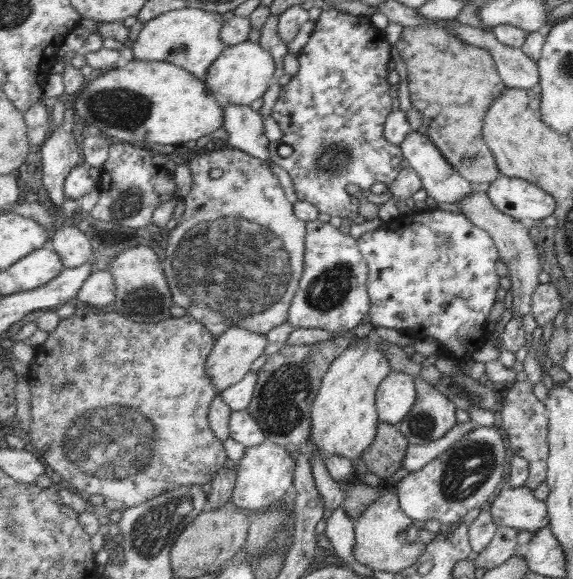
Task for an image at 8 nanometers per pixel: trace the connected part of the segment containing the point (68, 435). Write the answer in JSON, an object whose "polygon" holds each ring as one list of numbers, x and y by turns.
{"polygon":[[76,310,68,318,61,319,58,327,49,333,46,341,34,347,36,353,25,376,32,393,32,423,28,432,25,433,29,438,30,451,44,463,48,470,54,470,54,472,58,472,62,476,62,486,69,487,86,497,93,494,103,496,105,498,104,505,110,511,118,510,122,512,132,508,131,506,138,506,174,488,192,485,204,486,225,466,228,459,223,448,223,442,216,439,216,434,212,432,210,423,208,423,208,412,213,398,218,393,216,393,214,383,206,375,205,366,215,339,205,326,198,324,190,316,170,318,166,328,136,324,130,318,120,316,118,312,92,314,92,312,86,312,86,310]]}

